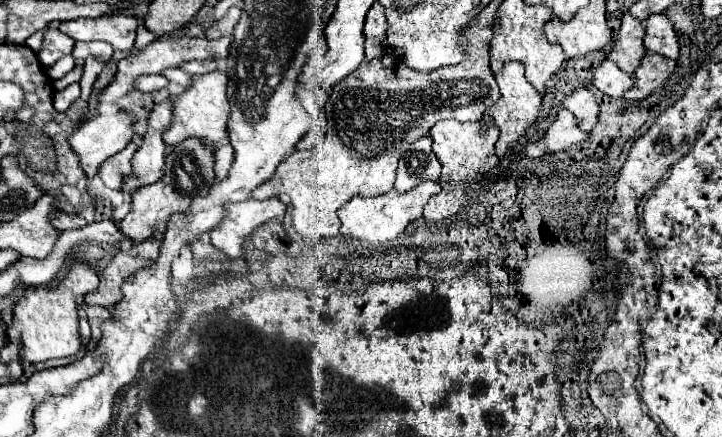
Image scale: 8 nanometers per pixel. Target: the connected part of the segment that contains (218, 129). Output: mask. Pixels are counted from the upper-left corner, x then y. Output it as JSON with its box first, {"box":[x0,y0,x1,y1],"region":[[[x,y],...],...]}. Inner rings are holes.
{"box":[163,70,229,146],"region":[[[219,70],[209,74],[195,74],[191,82],[185,86],[185,90],[175,98],[175,118],[171,120],[167,132],[163,132],[165,144],[175,146],[189,136],[199,136],[209,146],[217,146],[217,142],[225,136],[229,116],[229,102],[225,88],[227,88],[227,76]]]}

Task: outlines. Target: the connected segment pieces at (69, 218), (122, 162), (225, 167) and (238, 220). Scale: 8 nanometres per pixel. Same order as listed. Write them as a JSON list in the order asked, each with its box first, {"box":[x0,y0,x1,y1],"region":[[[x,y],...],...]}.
[{"box":[51,212,87,230],"region":[[[59,212],[55,214],[55,218],[51,218],[51,222],[55,222],[57,230],[75,230],[75,228],[83,228],[87,222],[79,216],[79,214],[67,214],[67,212]]]},{"box":[99,142,137,190],"region":[[[129,142],[119,154],[115,154],[107,162],[103,162],[103,166],[99,168],[99,176],[107,188],[121,190],[123,178],[131,174],[131,158],[133,158],[135,150],[137,150],[137,144]]]},{"box":[215,135,233,180],"region":[[[228,135],[219,142],[215,158],[217,158],[215,176],[217,176],[217,180],[221,180],[221,178],[227,176],[227,172],[233,164],[233,146],[231,146]]]},{"box":[211,198,285,258],"region":[[[279,198],[267,200],[243,200],[227,206],[227,218],[215,230],[211,230],[211,242],[229,258],[243,256],[245,238],[263,222],[281,218],[285,214],[285,204]]]}]

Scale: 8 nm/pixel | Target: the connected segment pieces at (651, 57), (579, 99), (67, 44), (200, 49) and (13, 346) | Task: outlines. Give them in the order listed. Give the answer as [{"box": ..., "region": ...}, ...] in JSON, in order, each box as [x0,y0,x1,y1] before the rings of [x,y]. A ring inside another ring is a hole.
[{"box":[625,52,675,100],"region":[[[647,52],[643,56],[643,62],[639,62],[639,68],[631,74],[631,78],[635,80],[633,88],[627,90],[625,98],[627,100],[639,100],[639,98],[647,98],[653,90],[657,90],[659,86],[663,86],[663,82],[669,78],[669,74],[675,68],[675,60],[663,58],[661,54],[653,54]]]},{"box":[563,88,599,132],"region":[[[575,88],[573,94],[563,100],[563,106],[575,114],[583,132],[589,132],[599,120],[599,106],[587,88]]]},{"box":[37,28,75,68],"region":[[[47,28],[43,36],[47,38],[47,54],[45,54],[45,38],[43,38],[43,46],[37,52],[37,58],[45,68],[53,66],[61,56],[67,56],[67,54],[73,52],[75,40],[69,38],[67,34],[63,34],[63,32],[59,32],[57,28]]]},{"box":[101,36,231,102],"region":[[[163,36],[151,44],[147,44],[145,48],[137,48],[133,50],[131,54],[127,54],[123,60],[119,60],[119,70],[117,70],[117,76],[115,80],[101,92],[101,102],[117,102],[119,98],[123,98],[127,92],[135,90],[135,78],[141,76],[141,74],[161,74],[165,68],[171,68],[171,66],[179,66],[187,60],[215,60],[215,62],[221,62],[227,58],[227,52],[229,52],[229,44],[231,44],[231,38],[229,36],[223,36],[223,38],[217,38],[217,40],[207,40],[207,38],[189,38],[189,36],[177,36],[177,38],[171,38],[171,36]]]},{"box":[1,262,99,364],"region":[[[71,262],[69,274],[61,286],[57,284],[57,286],[27,288],[15,304],[15,316],[7,330],[9,344],[1,352],[1,360],[11,362],[13,358],[21,358],[23,364],[31,364],[75,354],[81,348],[79,326],[77,326],[77,302],[83,298],[85,292],[95,290],[97,284],[99,276],[91,264]]]}]

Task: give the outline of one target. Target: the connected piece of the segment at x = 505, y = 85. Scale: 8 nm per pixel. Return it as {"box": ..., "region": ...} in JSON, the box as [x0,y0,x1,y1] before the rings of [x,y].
{"box":[487,62,541,158],"region":[[[503,62],[503,68],[495,74],[495,80],[499,84],[501,98],[487,110],[487,114],[493,118],[493,124],[499,128],[499,140],[495,144],[495,152],[499,158],[503,158],[509,150],[509,144],[517,142],[521,136],[525,136],[527,128],[539,118],[541,112],[541,96],[539,92],[529,84],[525,78],[525,70],[521,62]]]}

